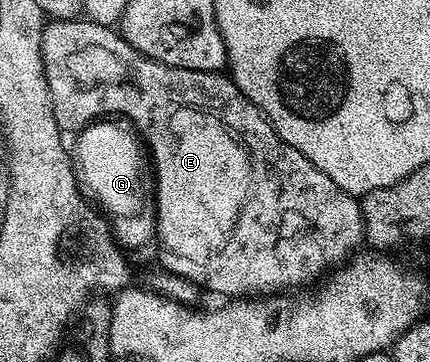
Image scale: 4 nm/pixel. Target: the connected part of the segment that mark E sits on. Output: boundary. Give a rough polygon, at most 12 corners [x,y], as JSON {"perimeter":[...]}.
{"perimeter":[[42,27],[59,131],[123,114],[169,273],[306,286],[362,207],[222,72]]}

